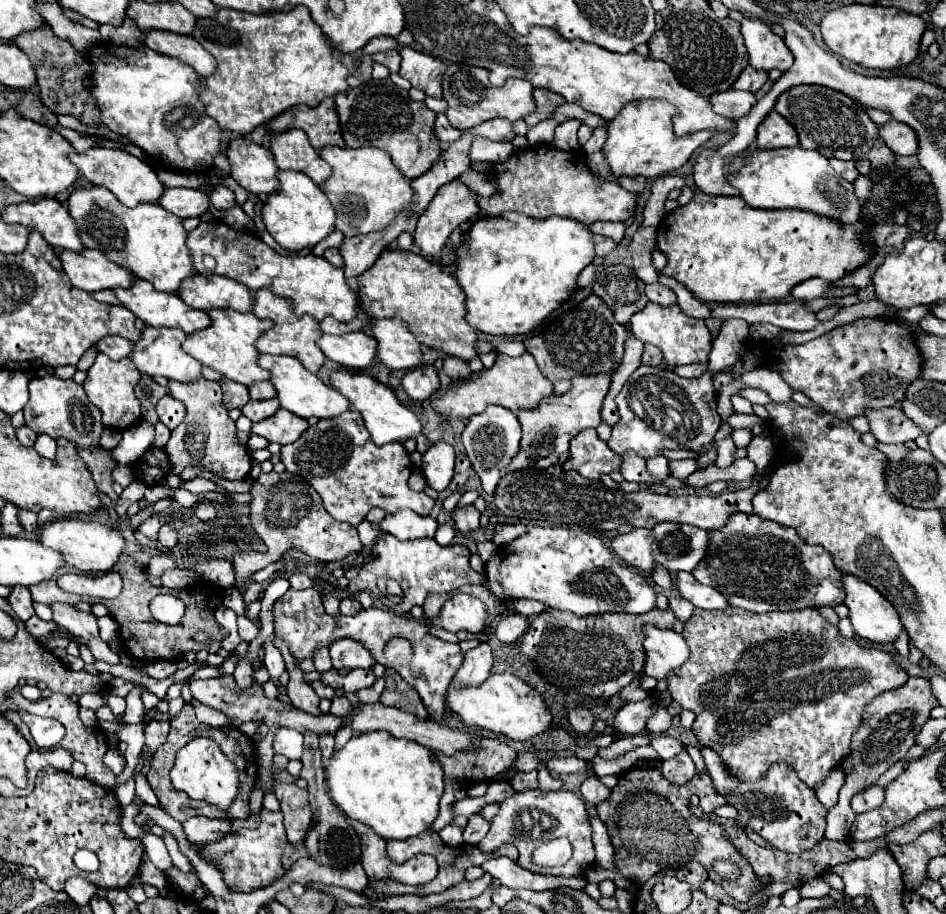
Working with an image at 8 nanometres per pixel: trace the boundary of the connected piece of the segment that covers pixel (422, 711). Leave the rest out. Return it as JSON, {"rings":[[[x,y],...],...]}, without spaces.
{"rings":[[[388,668],[384,672],[384,678],[386,678],[386,688],[380,696],[380,704],[392,706],[392,708],[398,708],[398,710],[404,710],[404,712],[408,710],[422,720],[430,718],[430,712],[424,708],[418,692],[410,690],[410,686],[400,678],[400,674],[396,670]]]}

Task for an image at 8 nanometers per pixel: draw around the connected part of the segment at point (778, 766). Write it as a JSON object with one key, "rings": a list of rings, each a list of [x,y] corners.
{"rings":[[[702,748],[700,752],[704,756],[706,772],[712,780],[714,790],[722,794],[728,800],[728,804],[738,810],[738,816],[734,818],[738,828],[742,830],[750,828],[766,842],[770,842],[772,848],[782,852],[792,852],[792,854],[810,850],[824,836],[828,810],[818,802],[814,790],[798,778],[794,768],[790,768],[784,762],[774,762],[768,766],[768,770],[762,774],[760,780],[756,782],[740,780],[726,770],[726,766],[720,762],[714,750]]]}

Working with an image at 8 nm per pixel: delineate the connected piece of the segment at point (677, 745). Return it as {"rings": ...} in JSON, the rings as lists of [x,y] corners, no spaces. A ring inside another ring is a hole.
{"rings":[[[654,736],[654,742],[650,746],[660,754],[662,760],[674,758],[684,750],[684,744],[676,738],[670,738],[670,736]]]}

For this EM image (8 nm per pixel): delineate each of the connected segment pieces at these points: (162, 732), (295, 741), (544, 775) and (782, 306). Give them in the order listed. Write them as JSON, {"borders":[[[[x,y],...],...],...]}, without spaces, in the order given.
{"borders":[[[[151,721],[146,726],[146,746],[148,746],[148,758],[152,760],[154,750],[166,740],[170,731],[169,721]]],[[[278,730],[274,736],[274,744],[272,744],[276,754],[286,756],[288,760],[298,760],[304,752],[304,736],[298,734],[296,730]]],[[[540,770],[540,776],[538,776],[538,780],[540,780],[540,790],[562,790],[564,788],[564,782],[558,778],[552,778],[550,776],[550,772],[548,770]]],[[[768,302],[768,304],[726,304],[714,306],[712,316],[720,320],[742,318],[748,324],[764,324],[770,322],[784,330],[812,330],[820,322],[812,312],[806,310],[804,302]]]]}

